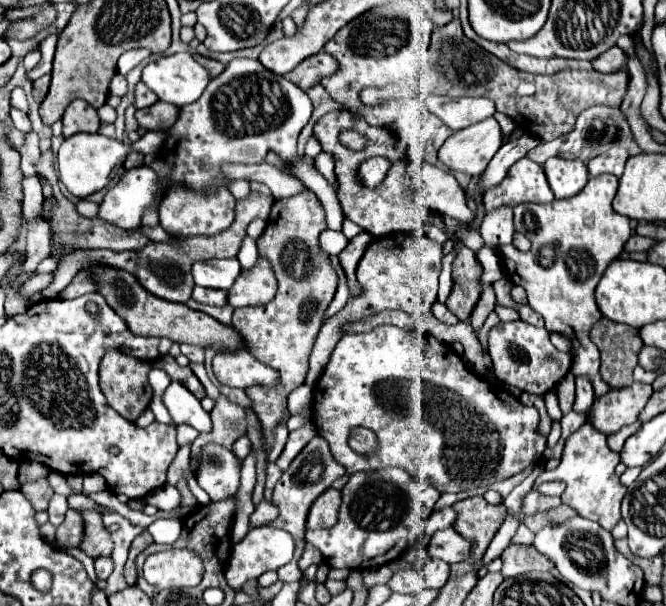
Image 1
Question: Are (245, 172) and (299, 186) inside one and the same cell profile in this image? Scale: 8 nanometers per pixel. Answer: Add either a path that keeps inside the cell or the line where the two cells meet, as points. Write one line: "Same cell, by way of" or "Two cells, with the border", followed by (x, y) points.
Same cell, by way of (272, 177)

